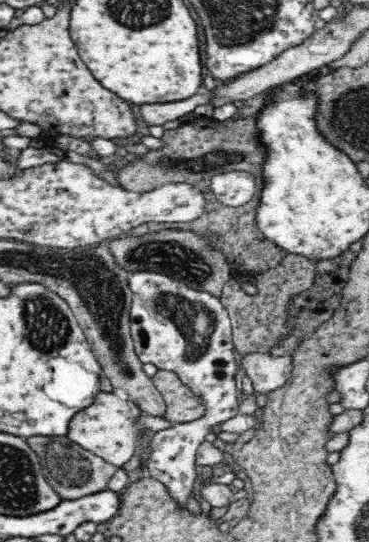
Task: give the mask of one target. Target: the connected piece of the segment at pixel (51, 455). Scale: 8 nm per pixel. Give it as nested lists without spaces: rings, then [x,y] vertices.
[[[32,435],[24,438],[24,440],[40,457],[43,462],[42,473],[44,477],[61,496],[62,500],[75,500],[103,491],[119,468],[116,465],[107,463],[107,461],[89,450],[83,449],[68,437]]]

